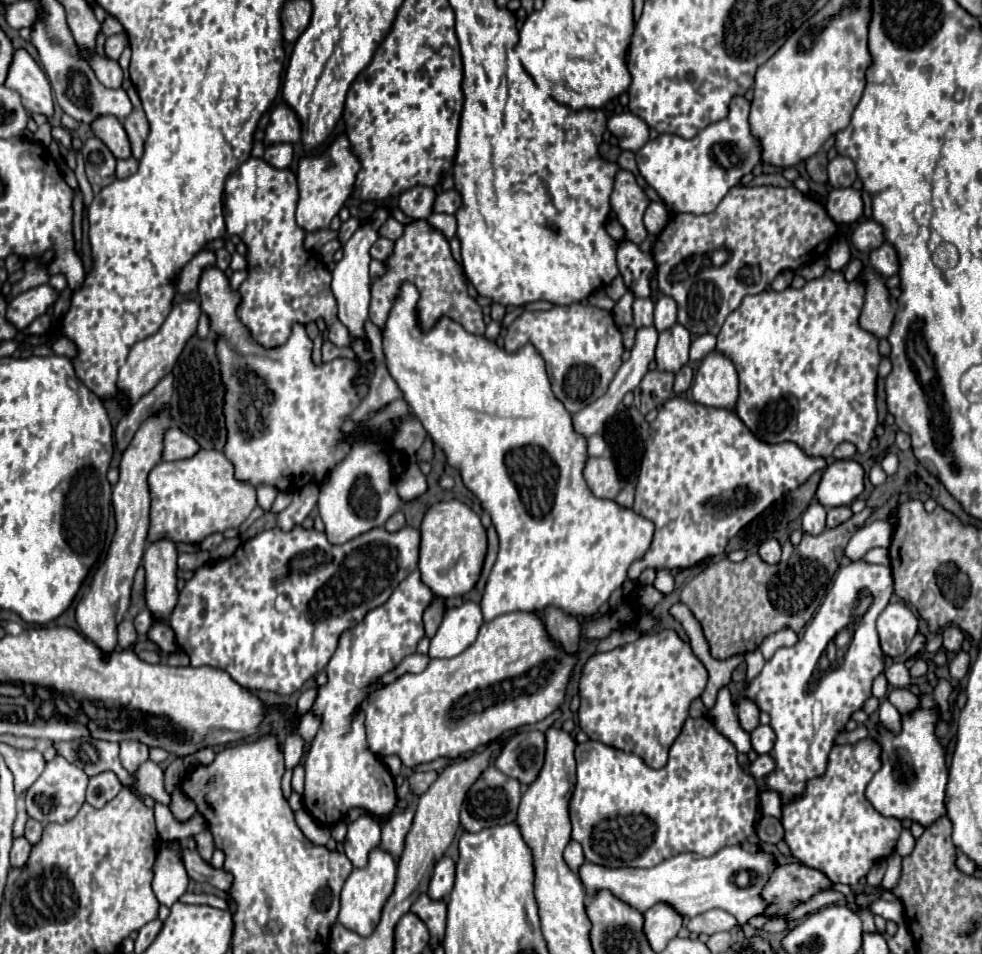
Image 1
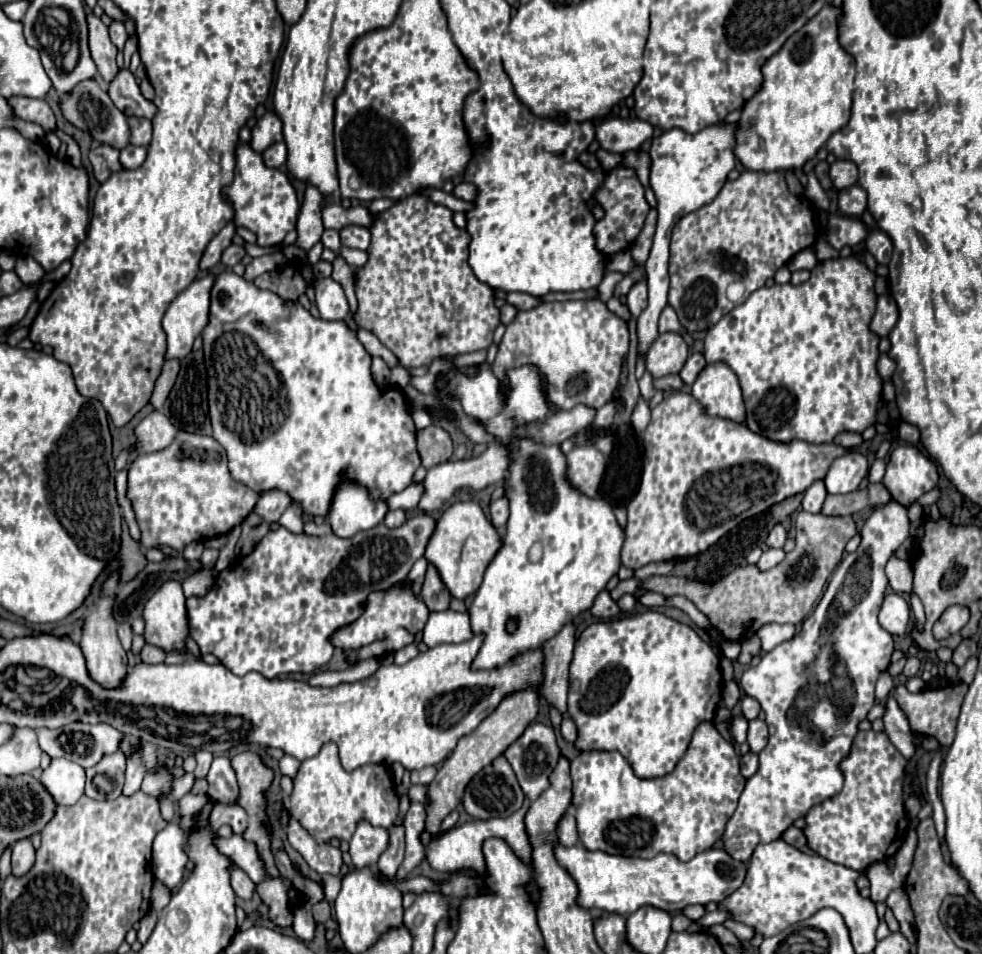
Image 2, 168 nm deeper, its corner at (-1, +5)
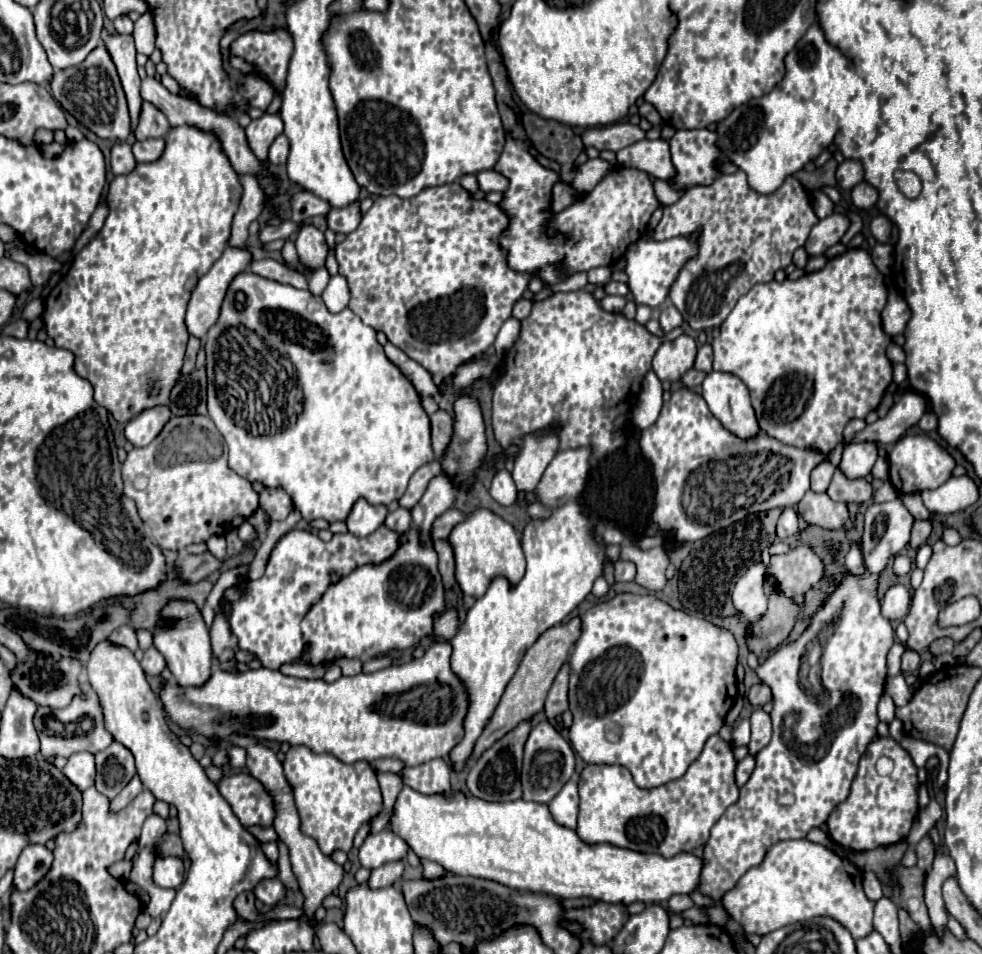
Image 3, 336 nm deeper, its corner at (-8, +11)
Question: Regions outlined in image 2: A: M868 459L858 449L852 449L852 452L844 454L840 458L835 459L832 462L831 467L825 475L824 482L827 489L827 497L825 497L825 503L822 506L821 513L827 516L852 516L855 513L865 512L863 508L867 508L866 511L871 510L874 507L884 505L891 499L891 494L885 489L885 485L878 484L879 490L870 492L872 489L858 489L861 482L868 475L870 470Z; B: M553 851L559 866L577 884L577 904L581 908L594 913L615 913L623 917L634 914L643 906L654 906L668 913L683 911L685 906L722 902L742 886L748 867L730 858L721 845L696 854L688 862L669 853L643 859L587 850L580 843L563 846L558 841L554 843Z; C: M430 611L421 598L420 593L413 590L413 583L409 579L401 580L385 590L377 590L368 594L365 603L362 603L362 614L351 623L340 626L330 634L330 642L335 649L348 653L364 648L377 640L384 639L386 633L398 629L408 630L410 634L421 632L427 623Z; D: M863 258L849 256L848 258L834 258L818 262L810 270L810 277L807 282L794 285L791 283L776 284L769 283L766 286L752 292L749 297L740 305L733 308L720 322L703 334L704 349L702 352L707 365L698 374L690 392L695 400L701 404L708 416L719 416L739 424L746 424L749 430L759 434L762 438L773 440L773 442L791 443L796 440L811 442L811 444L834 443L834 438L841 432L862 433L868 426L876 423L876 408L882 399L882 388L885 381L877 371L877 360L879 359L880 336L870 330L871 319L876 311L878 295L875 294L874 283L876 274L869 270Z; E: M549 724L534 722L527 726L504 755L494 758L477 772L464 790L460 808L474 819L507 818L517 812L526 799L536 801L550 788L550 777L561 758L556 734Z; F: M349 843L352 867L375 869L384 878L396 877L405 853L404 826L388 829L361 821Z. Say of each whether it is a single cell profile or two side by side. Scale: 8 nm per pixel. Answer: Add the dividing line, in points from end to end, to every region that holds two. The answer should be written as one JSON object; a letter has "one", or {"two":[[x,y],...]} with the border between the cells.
{"A":{"two":[[858,489],[846,493],[827,493]]},"B":"one","C":"one","D":{"two":[[708,363],[722,361],[736,376],[745,408],[744,423]]},"E":{"two":[[504,754],[512,767],[521,792],[526,798]]},"F":{"two":[[388,829],[389,842],[378,857],[375,868]]}}

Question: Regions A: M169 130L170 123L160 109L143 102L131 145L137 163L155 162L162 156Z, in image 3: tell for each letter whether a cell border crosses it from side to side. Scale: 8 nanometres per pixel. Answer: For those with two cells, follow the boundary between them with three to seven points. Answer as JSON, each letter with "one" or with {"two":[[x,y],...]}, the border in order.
{"A":{"two":[[164,138],[155,137],[133,140]]}}

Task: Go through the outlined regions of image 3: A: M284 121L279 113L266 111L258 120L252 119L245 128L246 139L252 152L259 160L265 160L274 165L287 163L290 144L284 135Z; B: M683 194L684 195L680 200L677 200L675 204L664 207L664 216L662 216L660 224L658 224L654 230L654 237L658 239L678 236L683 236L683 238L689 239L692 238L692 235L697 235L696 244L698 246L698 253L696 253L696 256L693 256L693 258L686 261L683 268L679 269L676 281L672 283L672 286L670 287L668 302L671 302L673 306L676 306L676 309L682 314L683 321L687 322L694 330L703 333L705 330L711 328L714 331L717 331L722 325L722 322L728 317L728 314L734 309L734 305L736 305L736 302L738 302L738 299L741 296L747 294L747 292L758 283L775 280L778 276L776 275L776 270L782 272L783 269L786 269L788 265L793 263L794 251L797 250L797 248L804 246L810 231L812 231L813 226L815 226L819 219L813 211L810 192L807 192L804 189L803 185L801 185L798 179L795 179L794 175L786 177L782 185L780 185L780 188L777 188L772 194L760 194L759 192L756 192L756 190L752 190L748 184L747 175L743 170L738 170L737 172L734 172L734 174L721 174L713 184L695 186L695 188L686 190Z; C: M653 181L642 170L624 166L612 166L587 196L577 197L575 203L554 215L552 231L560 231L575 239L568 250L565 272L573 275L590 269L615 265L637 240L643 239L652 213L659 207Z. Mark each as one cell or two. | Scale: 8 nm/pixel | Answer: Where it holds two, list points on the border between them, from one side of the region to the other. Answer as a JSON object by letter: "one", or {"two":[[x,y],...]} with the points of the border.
{"A":{"two":[[282,133],[269,145],[267,160]]},"B":"one","C":"one"}

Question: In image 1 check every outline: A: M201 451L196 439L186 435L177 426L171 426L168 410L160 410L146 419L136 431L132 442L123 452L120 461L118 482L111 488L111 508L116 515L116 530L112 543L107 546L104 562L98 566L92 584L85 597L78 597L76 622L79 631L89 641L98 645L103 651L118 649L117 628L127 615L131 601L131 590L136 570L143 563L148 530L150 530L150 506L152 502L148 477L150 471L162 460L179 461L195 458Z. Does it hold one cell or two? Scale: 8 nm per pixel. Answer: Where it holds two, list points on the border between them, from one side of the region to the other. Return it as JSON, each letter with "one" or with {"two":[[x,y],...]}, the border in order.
{"A":{"two":[[171,426],[166,431],[163,439],[161,454],[163,459]]}}

